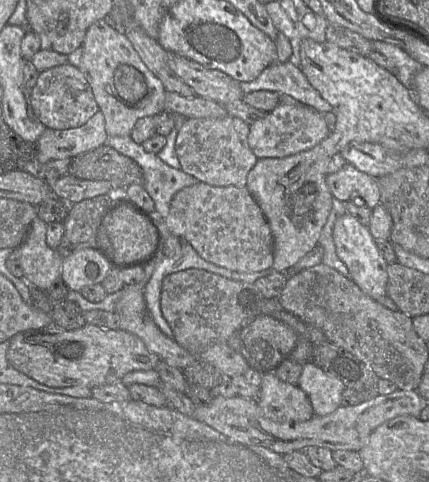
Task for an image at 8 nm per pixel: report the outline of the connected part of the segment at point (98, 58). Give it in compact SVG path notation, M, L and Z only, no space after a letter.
M104 19L98 20L88 28L82 47L84 51L78 69L87 79L99 110L104 115L105 131L108 136L130 136L139 119L154 117L165 111L166 90L162 82L143 63L121 30L111 27Z

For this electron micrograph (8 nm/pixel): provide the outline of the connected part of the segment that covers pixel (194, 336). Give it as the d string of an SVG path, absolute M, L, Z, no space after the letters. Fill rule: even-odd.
M187 269L166 276L160 307L173 331L173 339L193 355L216 343L227 344L237 331L244 331L259 314L264 296L254 284L230 280L202 269Z

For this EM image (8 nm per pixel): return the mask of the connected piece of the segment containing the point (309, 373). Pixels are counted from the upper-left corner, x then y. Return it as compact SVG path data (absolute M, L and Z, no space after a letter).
M312 362L303 365L298 386L308 396L316 416L329 415L340 407L346 388L342 381L328 375Z

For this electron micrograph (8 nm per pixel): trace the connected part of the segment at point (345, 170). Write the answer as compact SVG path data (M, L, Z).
M346 163L339 171L326 176L326 184L333 195L342 202L353 201L366 195L364 206L373 209L380 203L377 179Z

